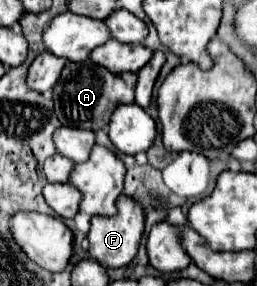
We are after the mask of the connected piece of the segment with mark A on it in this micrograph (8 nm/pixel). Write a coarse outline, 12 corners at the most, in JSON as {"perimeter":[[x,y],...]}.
{"perimeter":[[71,62],[53,88],[63,126],[97,132],[133,104],[137,74]]}

